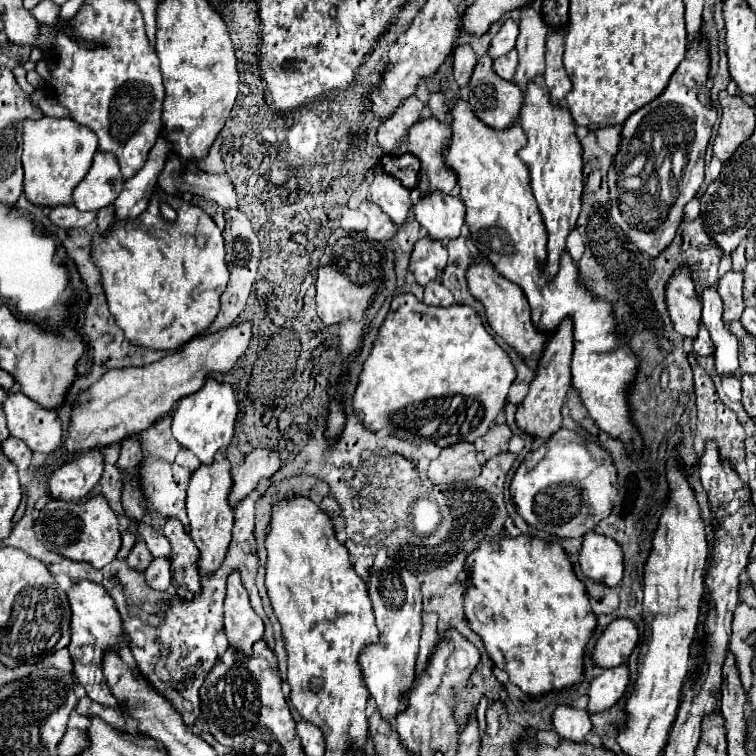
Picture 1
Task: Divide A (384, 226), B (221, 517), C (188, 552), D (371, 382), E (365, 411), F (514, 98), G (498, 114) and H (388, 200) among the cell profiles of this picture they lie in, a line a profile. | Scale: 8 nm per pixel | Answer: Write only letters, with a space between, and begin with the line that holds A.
A
B
C
D E
F G
H

